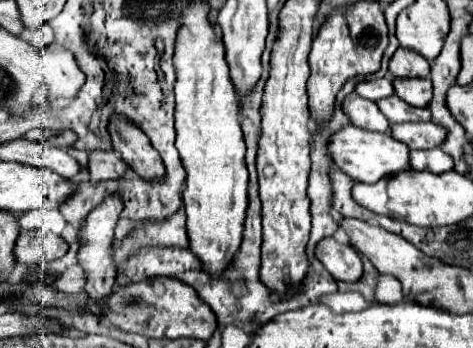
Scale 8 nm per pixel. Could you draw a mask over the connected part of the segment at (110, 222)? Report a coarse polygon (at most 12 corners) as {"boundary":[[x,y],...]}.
{"boundary":[[110,193],[80,229],[86,291],[104,301],[116,289],[114,227],[124,209]]}

